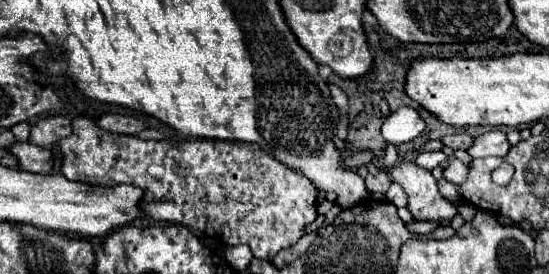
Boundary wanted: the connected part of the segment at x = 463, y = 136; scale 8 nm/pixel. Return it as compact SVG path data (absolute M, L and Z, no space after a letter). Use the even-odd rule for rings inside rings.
M461 132L461 134L453 134L453 136L447 136L447 138L441 138L441 142L443 142L445 146L453 148L453 150L457 150L457 148L467 150L467 148L473 146L473 140L475 140L475 138L473 138L469 132Z

